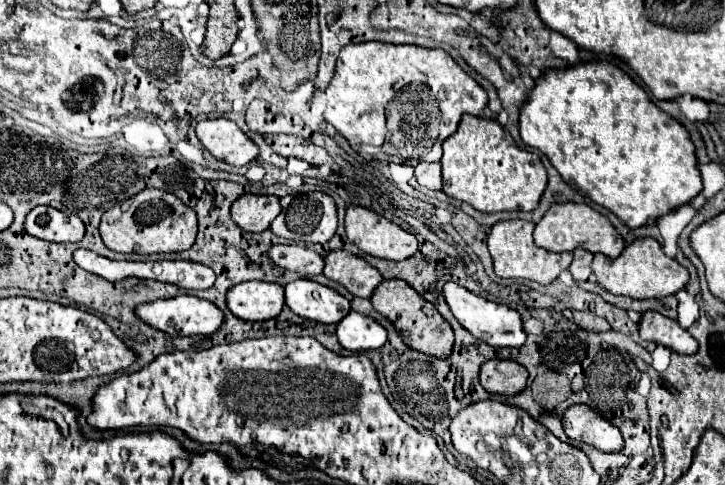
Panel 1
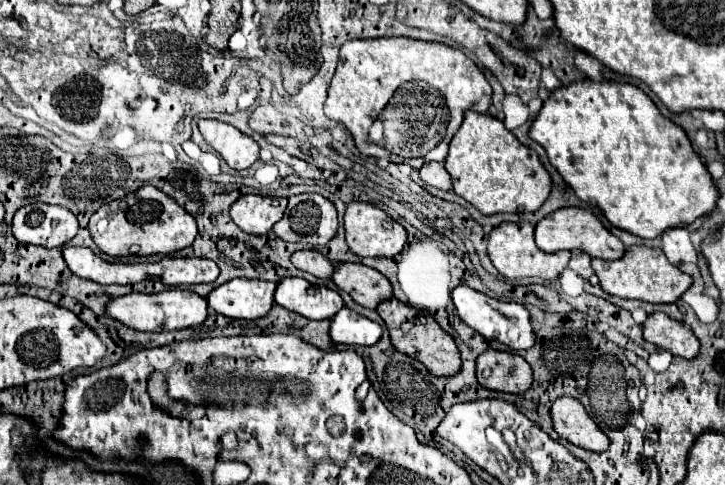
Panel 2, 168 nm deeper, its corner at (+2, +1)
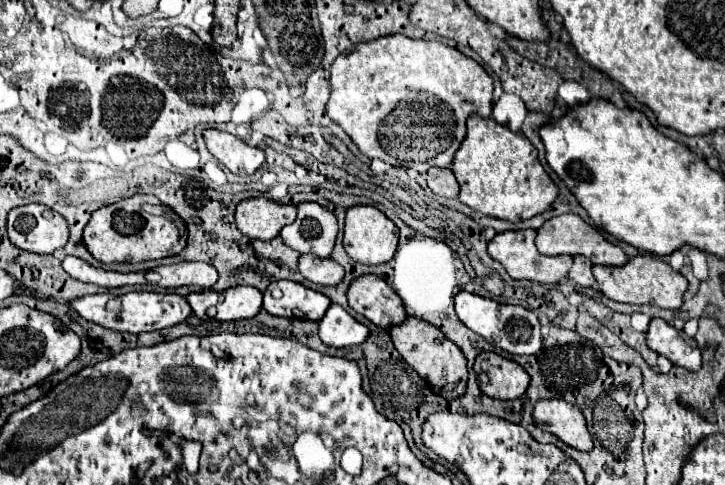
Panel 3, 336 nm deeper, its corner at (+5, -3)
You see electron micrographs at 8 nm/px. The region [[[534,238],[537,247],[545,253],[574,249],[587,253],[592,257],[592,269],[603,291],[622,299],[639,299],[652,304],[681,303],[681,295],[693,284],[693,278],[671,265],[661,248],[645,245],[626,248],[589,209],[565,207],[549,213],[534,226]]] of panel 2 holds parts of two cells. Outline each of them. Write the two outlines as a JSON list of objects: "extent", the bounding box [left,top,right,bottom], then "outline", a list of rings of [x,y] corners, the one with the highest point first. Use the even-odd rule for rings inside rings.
[{"extent":[534,207,626,260],"outline":[[[581,207],[559,208],[549,213],[534,226],[534,238],[537,247],[545,253],[579,249],[592,258],[617,260],[626,253],[626,247],[613,233],[601,223],[596,215],[589,209]]]},{"extent":[592,245,693,304],"outline":[[[645,245],[626,248],[625,255],[617,260],[592,258],[592,269],[605,293],[622,299],[639,299],[652,304],[681,303],[681,295],[693,284],[693,278],[679,270],[678,266],[671,265],[661,248]]]}]

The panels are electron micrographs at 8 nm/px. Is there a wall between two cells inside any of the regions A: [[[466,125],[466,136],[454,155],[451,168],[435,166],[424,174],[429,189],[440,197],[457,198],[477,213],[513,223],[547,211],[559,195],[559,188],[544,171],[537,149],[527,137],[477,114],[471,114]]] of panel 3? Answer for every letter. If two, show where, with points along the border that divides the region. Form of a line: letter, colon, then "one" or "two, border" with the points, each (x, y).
A: two, border (451, 168), (450, 170), (458, 184), (457, 198)

